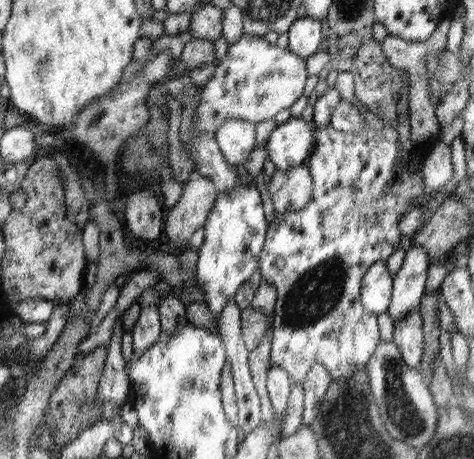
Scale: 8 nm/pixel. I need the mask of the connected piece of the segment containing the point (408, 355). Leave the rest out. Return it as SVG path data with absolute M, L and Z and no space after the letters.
M419 309L393 323L393 342L408 367L418 368L423 360L423 324Z

